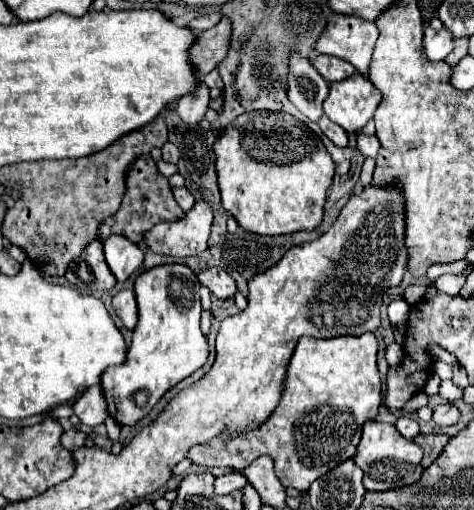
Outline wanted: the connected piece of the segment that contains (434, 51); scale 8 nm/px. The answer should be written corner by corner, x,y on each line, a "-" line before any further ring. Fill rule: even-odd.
431,27
425,29
423,35
423,53
431,61
441,61
445,59
453,49
453,39
451,33
443,27
441,31
433,31

